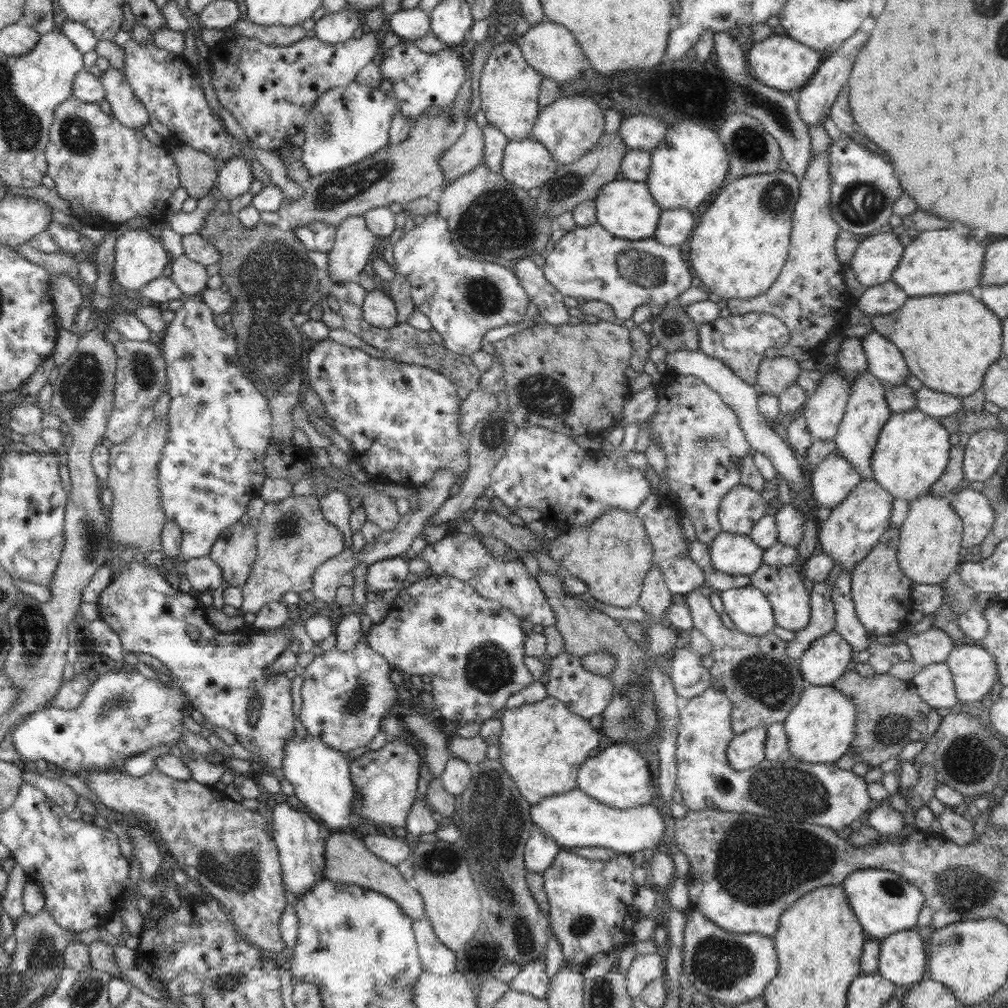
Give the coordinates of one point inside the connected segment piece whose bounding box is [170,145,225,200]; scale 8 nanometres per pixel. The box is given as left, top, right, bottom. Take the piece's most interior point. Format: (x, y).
(198, 172)

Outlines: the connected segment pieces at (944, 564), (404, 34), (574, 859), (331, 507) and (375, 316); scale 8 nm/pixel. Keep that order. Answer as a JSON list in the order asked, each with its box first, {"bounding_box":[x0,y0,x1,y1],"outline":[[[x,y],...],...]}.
[{"bounding_box":[898,494,964,585],"outline":[[[922,494],[909,501],[908,516],[900,526],[898,564],[913,583],[942,585],[960,563],[960,548],[964,523],[950,506],[948,499],[938,495]]]},{"bounding_box":[386,7,431,42],"outline":[[[416,7],[400,9],[387,15],[386,28],[391,29],[403,41],[413,42],[431,33],[429,13]]]},{"bounding_box":[542,849,640,966],"outline":[[[561,849],[560,852],[554,857],[554,861],[550,868],[546,868],[546,871],[542,873],[544,879],[544,890],[546,891],[546,896],[548,897],[549,902],[549,916],[548,916],[548,930],[551,933],[554,933],[558,937],[558,943],[562,947],[562,954],[564,955],[564,960],[572,961],[578,966],[584,966],[595,954],[612,952],[612,950],[620,950],[627,945],[630,945],[634,941],[634,924],[636,924],[637,918],[640,918],[640,913],[637,912],[636,907],[634,907],[634,895],[638,890],[638,886],[633,881],[633,872],[636,868],[636,864],[632,864],[628,858],[627,854],[624,856],[614,856],[609,860],[589,860],[574,854],[572,850]]]},{"bounding_box":[320,491,354,550],"outline":[[[344,491],[326,493],[320,498],[320,507],[322,507],[324,517],[342,531],[345,548],[352,550],[352,536],[354,536],[354,533],[352,533],[349,520],[353,510],[348,503],[348,495]]]},{"bounding_box":[362,288,399,328],"outline":[[[386,288],[367,291],[362,306],[366,322],[378,328],[390,328],[399,324],[398,303],[386,293]]]}]

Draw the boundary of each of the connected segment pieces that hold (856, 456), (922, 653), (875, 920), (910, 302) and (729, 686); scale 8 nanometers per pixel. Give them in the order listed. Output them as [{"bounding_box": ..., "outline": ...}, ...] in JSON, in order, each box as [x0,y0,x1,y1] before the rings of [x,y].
[{"bounding_box":[834,370,893,479],"outline":[[[866,370],[851,378],[851,393],[846,405],[846,412],[842,417],[834,441],[836,441],[836,451],[844,455],[854,469],[860,471],[862,479],[872,479],[874,474],[870,463],[872,463],[872,451],[878,442],[878,435],[890,415],[893,413],[888,407],[888,401],[884,394],[884,383],[874,373]]]},{"bounding_box":[905,627,953,668],"outline":[[[931,627],[921,634],[910,636],[905,642],[910,648],[913,662],[920,668],[928,664],[945,663],[953,650],[953,638],[944,630]]]},{"bounding_box":[841,868,925,940],"outline":[[[868,868],[851,872],[841,884],[856,919],[872,939],[881,940],[892,933],[914,929],[918,924],[918,914],[925,904],[925,896],[898,873]]]},{"bounding_box":[871,291,1002,397],"outline":[[[969,291],[908,297],[898,310],[886,315],[874,315],[871,328],[894,343],[904,355],[910,374],[918,377],[924,387],[959,397],[970,396],[983,386],[983,378],[991,364],[1002,354],[1002,319]]]},{"bounding_box":[684,590,808,735],"outline":[[[698,590],[690,592],[684,602],[691,611],[694,629],[706,636],[710,642],[709,655],[714,659],[714,665],[709,668],[711,687],[730,700],[732,731],[735,735],[752,728],[783,724],[808,686],[800,671],[799,660],[787,654],[787,641],[773,632],[752,636],[737,629],[729,630],[715,612],[710,600]]]}]

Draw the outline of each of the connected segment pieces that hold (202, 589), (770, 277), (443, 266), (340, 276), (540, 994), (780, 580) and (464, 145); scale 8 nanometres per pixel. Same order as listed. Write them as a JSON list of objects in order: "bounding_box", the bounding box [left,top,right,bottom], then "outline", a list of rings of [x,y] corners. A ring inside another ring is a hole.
[{"bounding_box":[182,556,225,594],"outline":[[[209,556],[189,560],[184,564],[182,573],[199,594],[211,593],[225,582],[222,568]]]},{"bounding_box":[687,169,799,300],"outline":[[[778,169],[772,173],[733,178],[721,189],[688,240],[690,254],[687,258],[695,270],[693,274],[700,278],[702,288],[725,300],[748,299],[766,292],[774,284],[789,256],[792,214],[799,196],[799,182],[794,174]]]},{"bounding_box":[393,213,530,356],"outline":[[[439,213],[426,215],[424,222],[414,225],[393,245],[395,271],[408,278],[412,284],[410,296],[415,303],[415,310],[424,313],[432,321],[432,328],[440,334],[446,349],[459,355],[472,356],[476,349],[481,348],[488,330],[506,324],[518,324],[526,319],[530,299],[516,273],[493,262],[480,262],[460,256],[454,249],[447,222]]]},{"bounding_box":[328,215,376,281],"outline":[[[362,215],[350,216],[337,226],[334,247],[328,254],[328,275],[332,281],[356,280],[364,270],[376,244],[374,235]]]},{"bounding_box":[510,959,549,999],"outline":[[[536,959],[523,965],[510,985],[518,992],[525,992],[539,999],[544,999],[549,989],[544,959]]]},{"bounding_box":[749,563,811,632],"outline":[[[762,563],[758,570],[749,575],[749,577],[753,588],[758,588],[771,603],[778,627],[794,632],[802,631],[808,627],[811,620],[809,592],[801,580],[799,566],[796,563],[780,568],[769,567]]]},{"bounding_box":[440,118,484,183],"outline":[[[472,118],[467,123],[462,137],[440,158],[440,167],[447,178],[447,183],[465,176],[481,165],[484,150],[483,128],[480,128]]]}]

